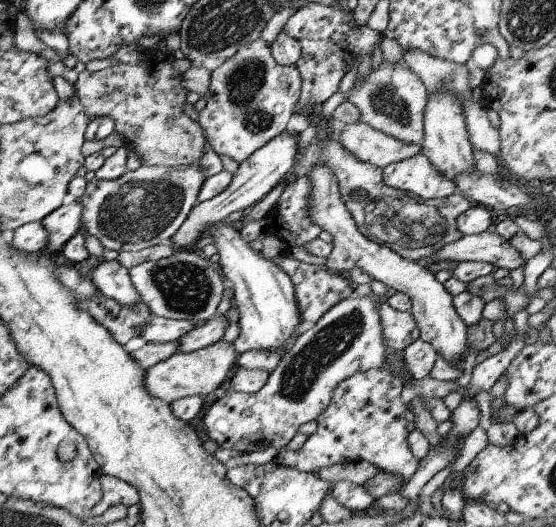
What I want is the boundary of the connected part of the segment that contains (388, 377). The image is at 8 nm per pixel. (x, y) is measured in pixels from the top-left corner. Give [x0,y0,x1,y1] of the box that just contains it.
[273,369,419,485]

